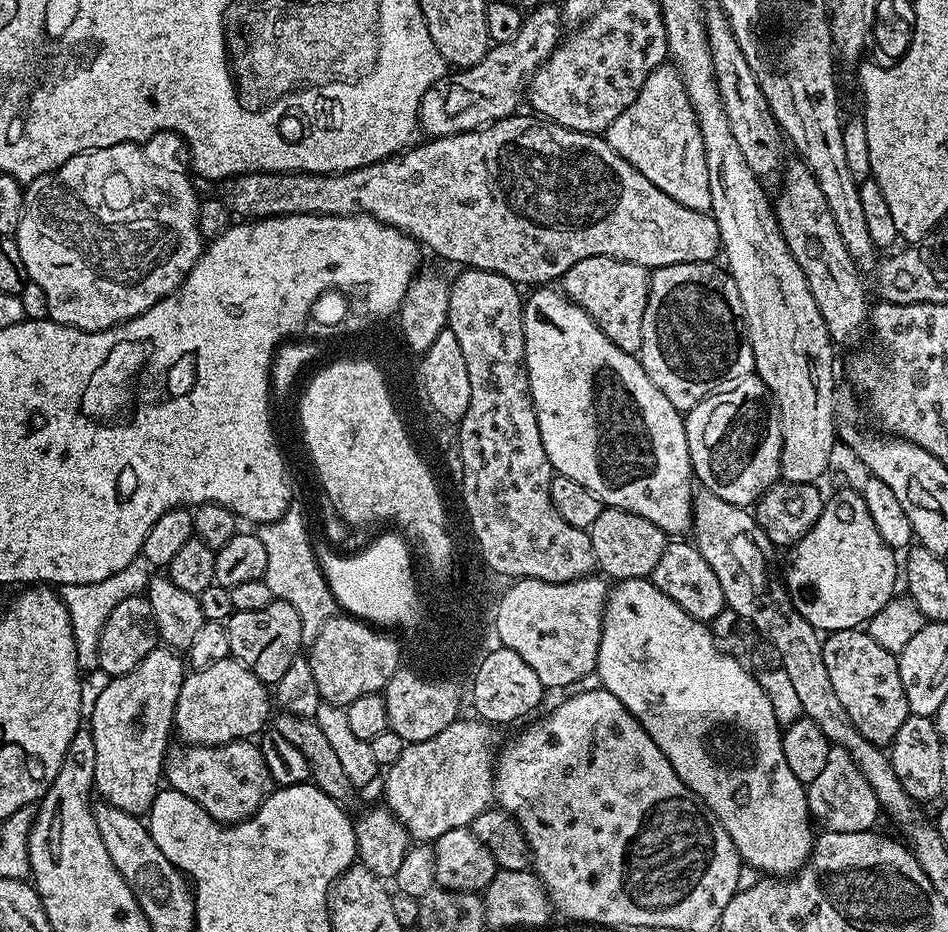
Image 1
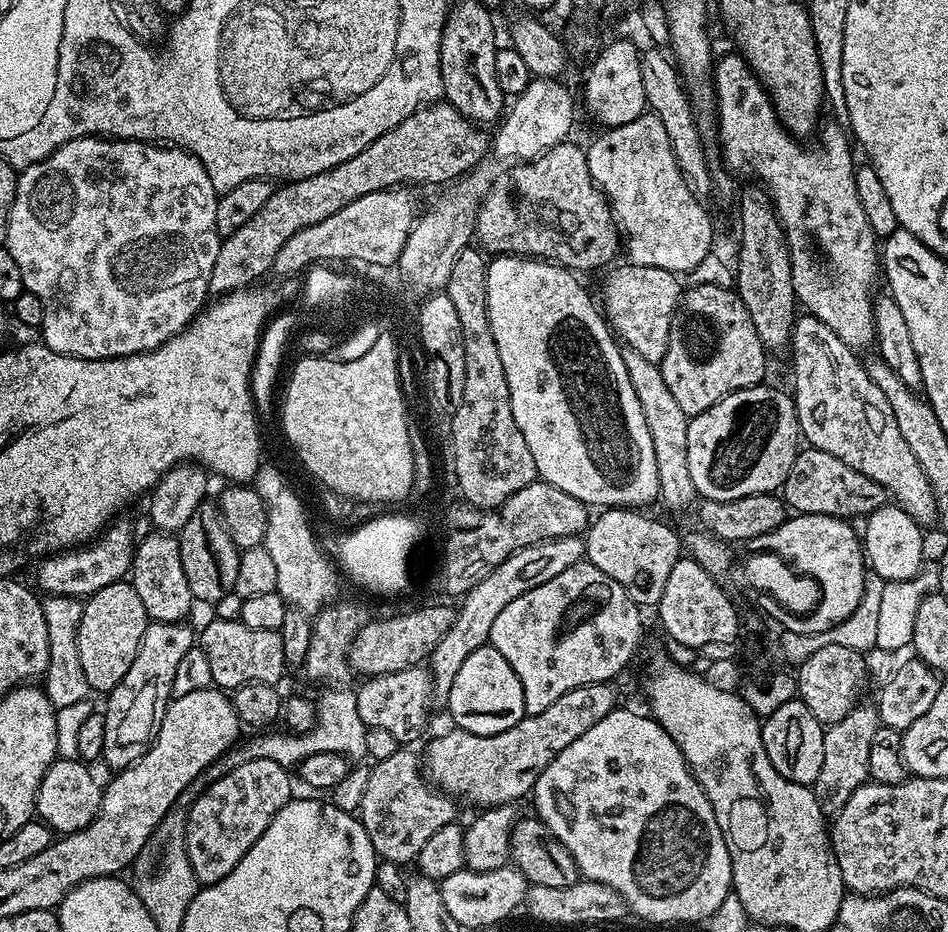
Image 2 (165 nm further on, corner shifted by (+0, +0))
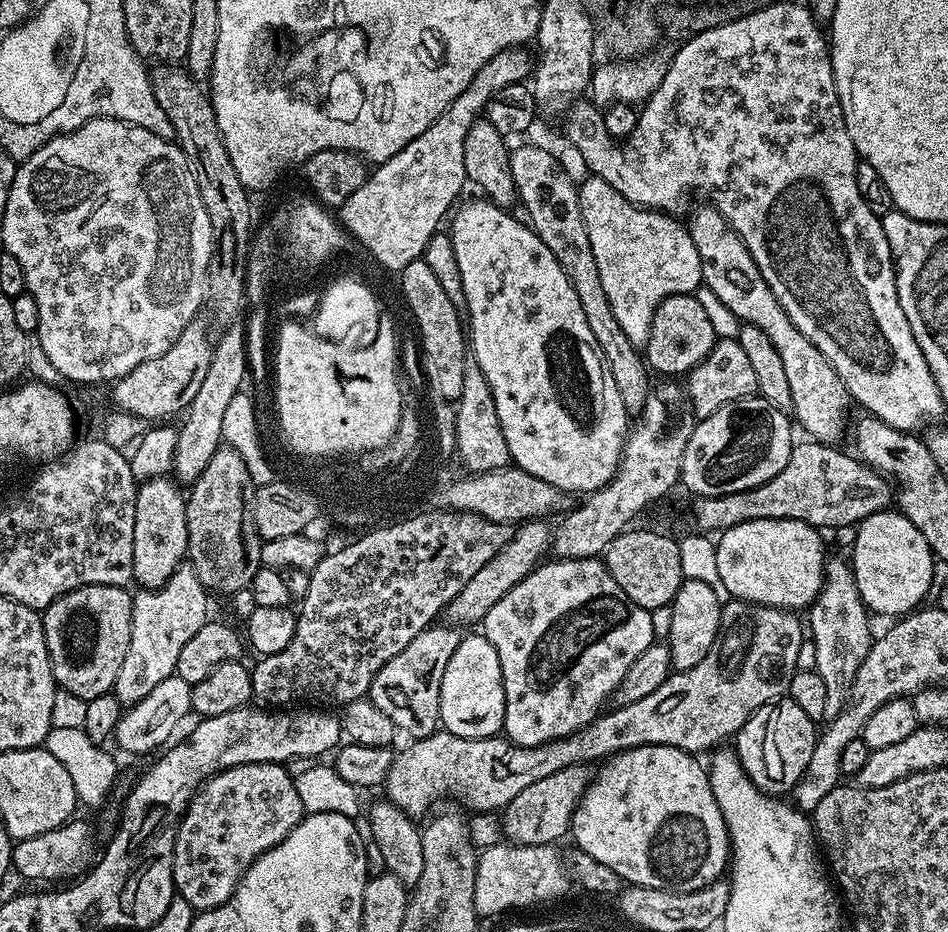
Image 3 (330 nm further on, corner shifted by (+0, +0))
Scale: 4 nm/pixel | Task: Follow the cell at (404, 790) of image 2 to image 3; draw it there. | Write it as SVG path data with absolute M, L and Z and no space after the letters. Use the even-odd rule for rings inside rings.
M732 598L721 607L720 610L720 633L716 636L714 646L710 650L710 654L706 654L706 658L702 658L702 662L698 662L698 666L694 666L685 672L673 671L671 676L666 678L666 682L662 682L662 686L658 686L658 690L654 690L654 694L649 694L647 698L641 698L638 702L630 702L629 704L622 704L613 707L613 712L605 711L603 714L596 717L591 724L582 730L578 730L574 734L570 734L565 739L558 739L552 743L544 744L542 747L522 747L518 746L512 740L505 736L487 736L486 739L466 739L459 738L458 735L450 734L448 731L439 729L432 732L431 735L424 739L411 741L410 746L404 750L399 750L393 755L390 766L390 773L384 783L385 797L391 801L392 804L398 805L408 816L413 818L421 818L430 808L430 806L439 800L440 797L452 796L464 803L471 809L472 812L500 812L508 807L508 804L522 793L533 782L538 782L539 779L546 778L549 774L557 773L558 770L565 769L566 766L574 764L588 764L603 761L609 756L616 755L617 752L625 752L631 748L638 746L646 746L647 744L657 744L658 746L674 746L678 750L686 750L693 754L701 754L700 752L707 753L709 750L715 749L717 746L723 745L725 742L731 741L736 733L755 712L758 711L764 704L771 704L772 701L781 699L787 693L792 676L798 671L796 664L800 660L800 647L805 647L806 644L806 628L800 620L795 611L786 608L771 608L770 606L762 606L761 604L751 604L745 600L737 600Z

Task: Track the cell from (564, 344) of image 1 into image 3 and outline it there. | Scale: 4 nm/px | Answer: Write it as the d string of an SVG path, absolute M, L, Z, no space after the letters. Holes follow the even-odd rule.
M487 198L480 199L472 200L469 204L461 203L455 209L451 217L453 220L450 235L454 242L454 256L458 258L458 272L462 274L462 284L468 302L466 332L470 337L470 354L486 374L486 382L490 382L490 390L494 394L494 406L498 406L498 422L502 426L502 434L506 434L506 446L510 446L511 463L534 474L534 478L542 478L542 482L550 482L550 486L561 488L566 493L597 492L598 489L606 487L616 476L620 459L624 457L624 443L628 441L630 414L622 402L622 394L618 394L618 386L614 386L614 378L610 374L608 365L604 363L600 349L596 347L594 334L590 334L586 314L582 314L582 302L578 302L578 294L574 286L570 286L570 278L566 278L566 270L562 270L558 258L554 258L550 246L546 246L546 242L542 242L540 235L523 219L515 220L511 216L513 214L511 211L499 208Z

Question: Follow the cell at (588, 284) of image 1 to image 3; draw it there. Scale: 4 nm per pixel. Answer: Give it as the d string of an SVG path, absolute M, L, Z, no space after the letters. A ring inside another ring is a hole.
M687 292L674 294L654 310L648 343L642 348L646 363L653 373L661 372L659 375L664 378L683 377L694 366L698 366L698 362L702 362L702 358L706 358L706 354L710 354L716 345L718 333L712 325L712 316L698 297Z

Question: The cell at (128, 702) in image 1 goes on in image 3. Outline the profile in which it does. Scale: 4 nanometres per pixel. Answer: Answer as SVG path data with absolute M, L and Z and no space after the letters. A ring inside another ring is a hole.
M190 566L177 568L161 588L146 588L133 595L130 650L126 650L126 658L122 658L122 670L118 670L114 689L121 705L138 703L158 682L174 675L182 646L186 646L210 619L208 599L208 589L198 582L198 574L194 574Z

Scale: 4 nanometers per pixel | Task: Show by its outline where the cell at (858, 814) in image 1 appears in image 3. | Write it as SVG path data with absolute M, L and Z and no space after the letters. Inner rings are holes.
M836 556L824 565L824 587L816 596L816 601L807 609L806 628L810 633L810 648L816 659L814 670L824 683L824 707L828 710L843 708L848 698L848 689L852 679L862 666L866 654L872 648L874 631L868 625L870 613L865 608L858 594L856 579L852 573L852 565L847 559Z

